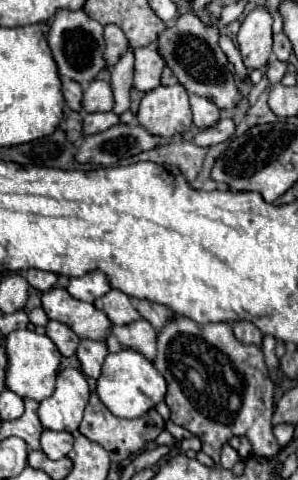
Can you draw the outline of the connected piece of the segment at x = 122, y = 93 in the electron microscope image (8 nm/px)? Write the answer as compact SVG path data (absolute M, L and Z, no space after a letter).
M129 48L119 64L113 68L111 72L111 90L113 90L113 112L115 114L123 114L125 110L129 110L129 92L131 92L131 84L133 84L133 48Z

